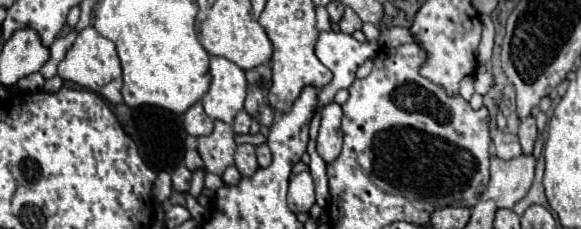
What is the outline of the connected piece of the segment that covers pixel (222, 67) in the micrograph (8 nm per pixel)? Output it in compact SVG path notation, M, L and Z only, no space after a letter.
M211 58L209 64L211 86L201 98L205 114L211 120L223 120L233 124L235 114L243 108L247 80L245 72L227 58Z

